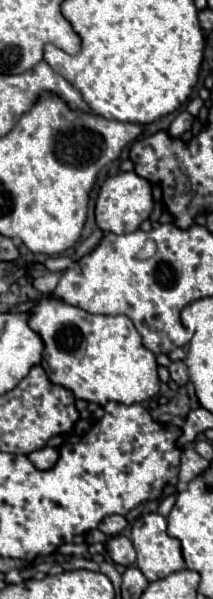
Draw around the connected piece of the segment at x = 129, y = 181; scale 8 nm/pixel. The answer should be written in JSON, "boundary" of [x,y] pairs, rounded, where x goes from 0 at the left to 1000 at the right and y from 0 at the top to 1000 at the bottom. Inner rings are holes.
{"boundary":[[[624,285],[549,289],[549,292],[512,295],[465,316],[465,329],[455,329],[455,342],[446,342],[446,366],[455,366],[465,382],[484,382],[484,386],[615,389],[615,386],[653,382],[653,376],[700,362],[709,349],[718,349],[709,309]]]}

